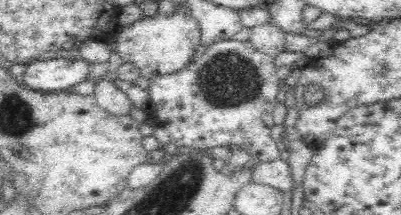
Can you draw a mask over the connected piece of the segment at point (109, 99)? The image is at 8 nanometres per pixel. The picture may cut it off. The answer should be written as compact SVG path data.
M99 79L95 83L94 96L97 105L111 115L130 115L135 108L135 97L119 90L109 79Z

